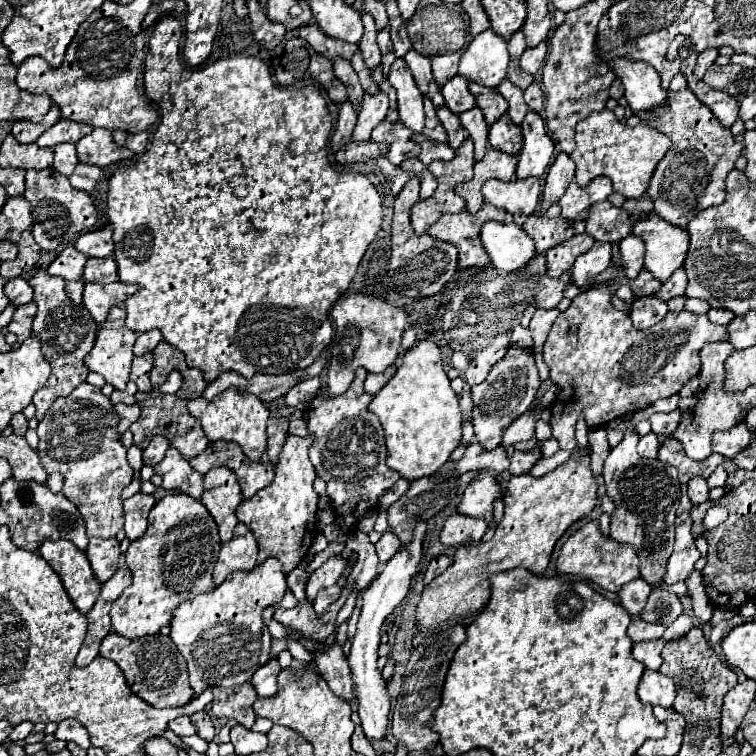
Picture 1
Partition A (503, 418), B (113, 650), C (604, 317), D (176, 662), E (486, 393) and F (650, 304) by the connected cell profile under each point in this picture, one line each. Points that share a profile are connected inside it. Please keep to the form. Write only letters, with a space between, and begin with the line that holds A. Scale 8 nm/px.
A E
B D
C
F

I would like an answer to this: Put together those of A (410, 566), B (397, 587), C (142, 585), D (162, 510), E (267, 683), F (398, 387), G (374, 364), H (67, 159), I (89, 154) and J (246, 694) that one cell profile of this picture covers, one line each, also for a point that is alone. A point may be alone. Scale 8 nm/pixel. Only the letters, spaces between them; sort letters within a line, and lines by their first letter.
A B
C D
E
F
G
H
I
J

